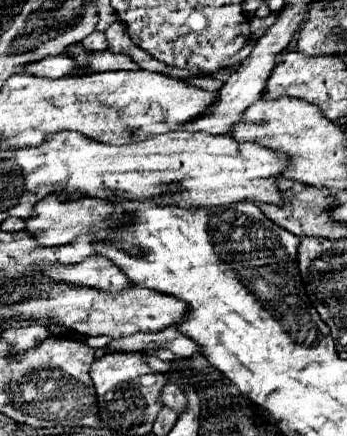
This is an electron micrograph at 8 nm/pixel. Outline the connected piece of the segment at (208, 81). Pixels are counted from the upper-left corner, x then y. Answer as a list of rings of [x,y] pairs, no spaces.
[[[203,75],[203,77],[187,77],[183,79],[185,83],[193,85],[193,87],[199,87],[199,89],[207,89],[207,91],[219,91],[223,87],[223,83],[211,75]]]

